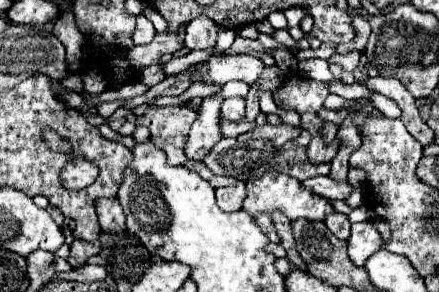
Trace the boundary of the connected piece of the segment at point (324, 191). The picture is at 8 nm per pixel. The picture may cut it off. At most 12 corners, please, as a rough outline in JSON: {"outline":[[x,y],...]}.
{"outline":[[311,177],[301,185],[327,199],[347,199],[349,183]]}

